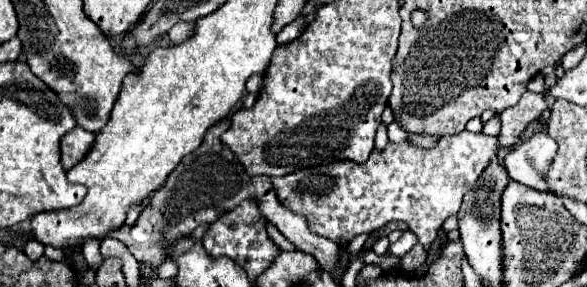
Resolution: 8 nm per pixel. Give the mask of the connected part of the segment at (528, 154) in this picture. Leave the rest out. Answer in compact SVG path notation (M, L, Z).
M549 108L541 114L539 122L543 124L543 130L535 132L529 140L507 152L503 164L513 180L519 180L521 184L531 186L535 190L547 192L547 184L543 176L557 152L557 142L547 132Z

